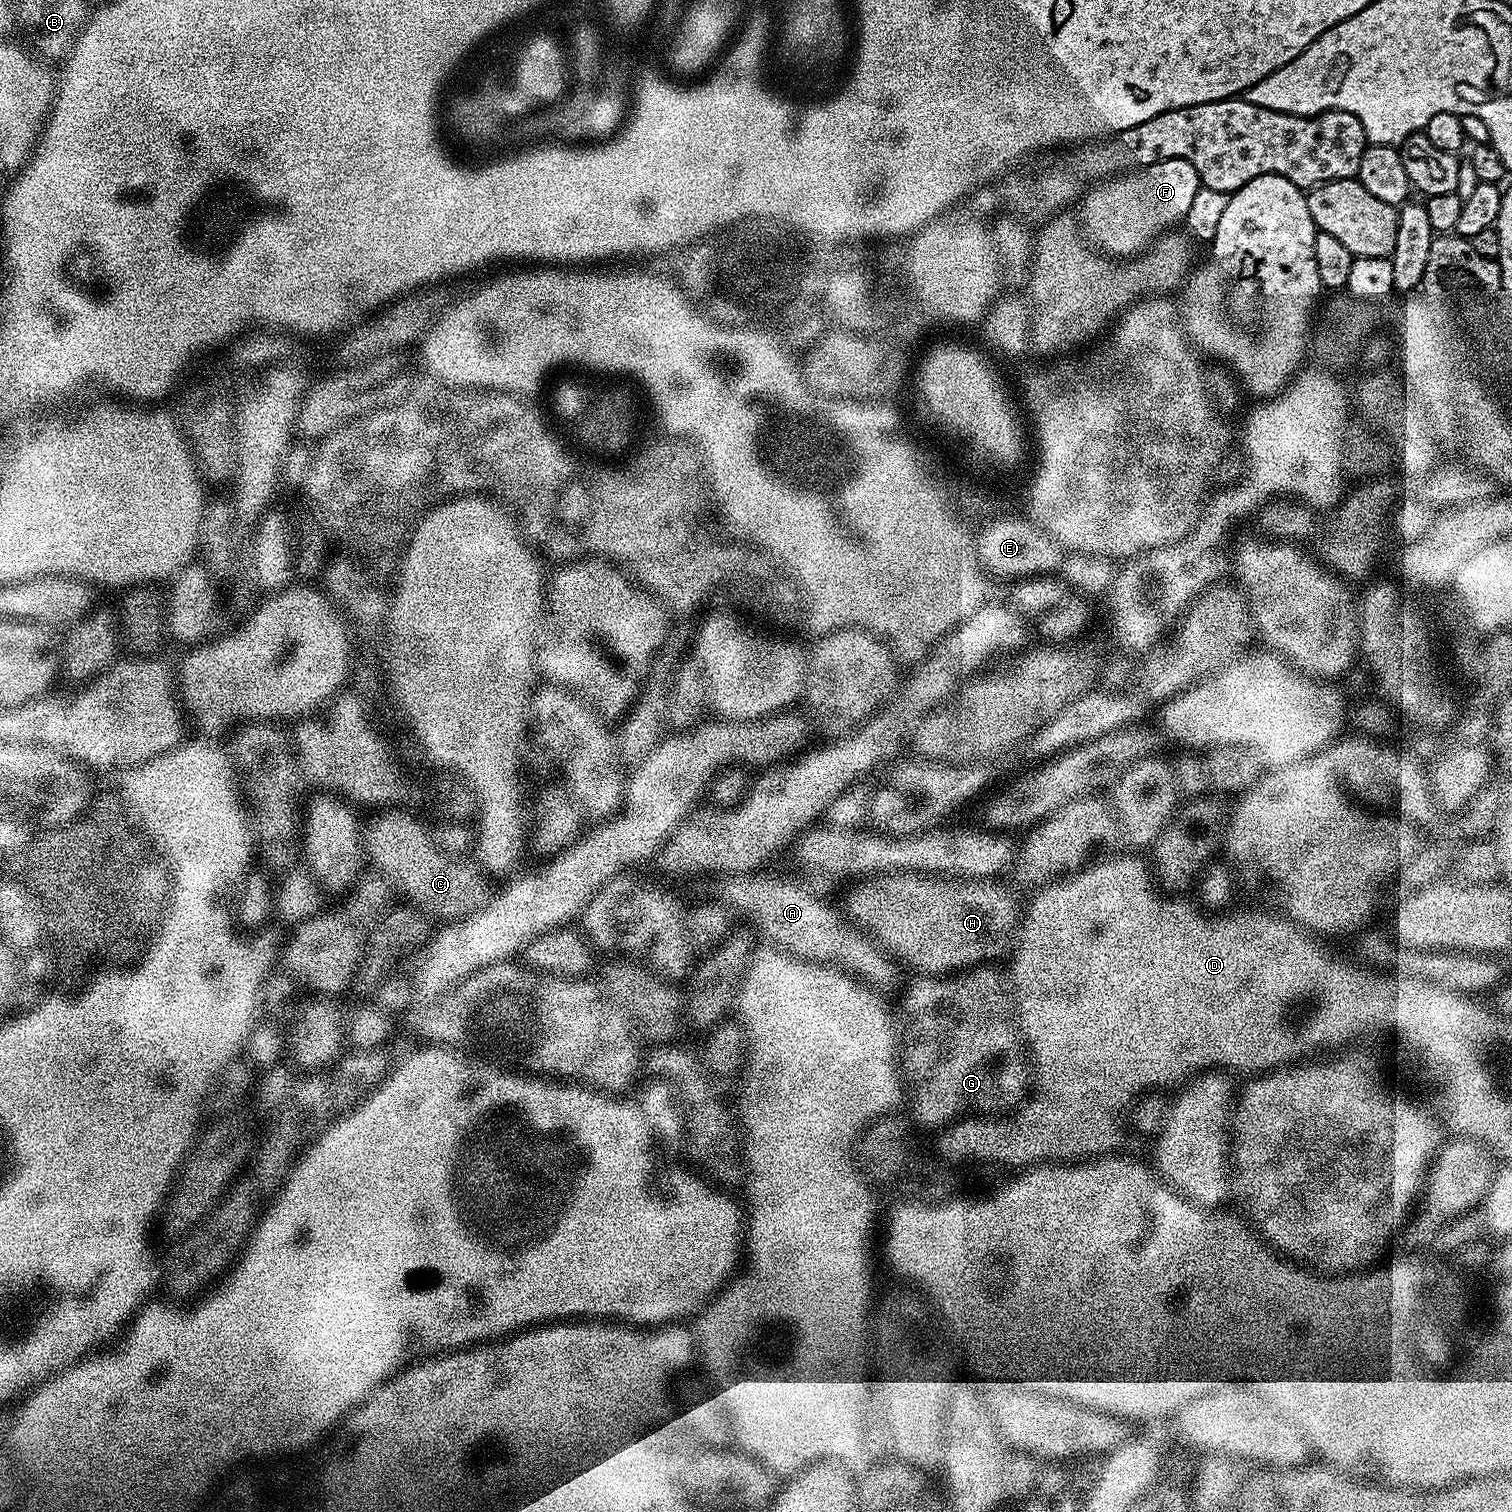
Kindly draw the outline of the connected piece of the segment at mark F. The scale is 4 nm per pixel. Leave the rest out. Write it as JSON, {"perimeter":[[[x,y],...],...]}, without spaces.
{"perimeter":[[[1163,160],[1154,166],[1139,168],[1136,172],[1126,172],[1111,180],[1102,180],[1091,185],[1092,188],[1079,201],[1078,223],[1093,248],[1112,258],[1131,258],[1144,251],[1158,236],[1175,229],[1185,219],[1187,210],[1202,187],[1194,166],[1185,160]]]}

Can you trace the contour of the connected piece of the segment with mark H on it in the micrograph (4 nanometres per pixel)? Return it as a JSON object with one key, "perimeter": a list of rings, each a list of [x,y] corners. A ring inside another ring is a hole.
{"perimeter":[[[889,874],[887,876],[874,876],[853,883],[853,888],[849,890],[848,897],[845,898],[844,904],[842,903],[842,908],[846,913],[847,919],[851,920],[865,936],[871,938],[883,952],[887,952],[893,960],[899,962],[905,969],[907,969],[906,967],[913,968],[913,973],[922,976],[942,977],[957,972],[963,972],[977,966],[988,966],[996,962],[992,960],[998,959],[999,956],[1007,957],[1009,955],[1010,949],[1014,944],[1014,937],[1018,931],[1018,921],[1021,919],[1022,912],[1019,907],[1016,909],[1015,898],[1012,897],[1002,885],[996,883],[1000,882],[993,882],[991,879],[941,878],[927,874]]]}

